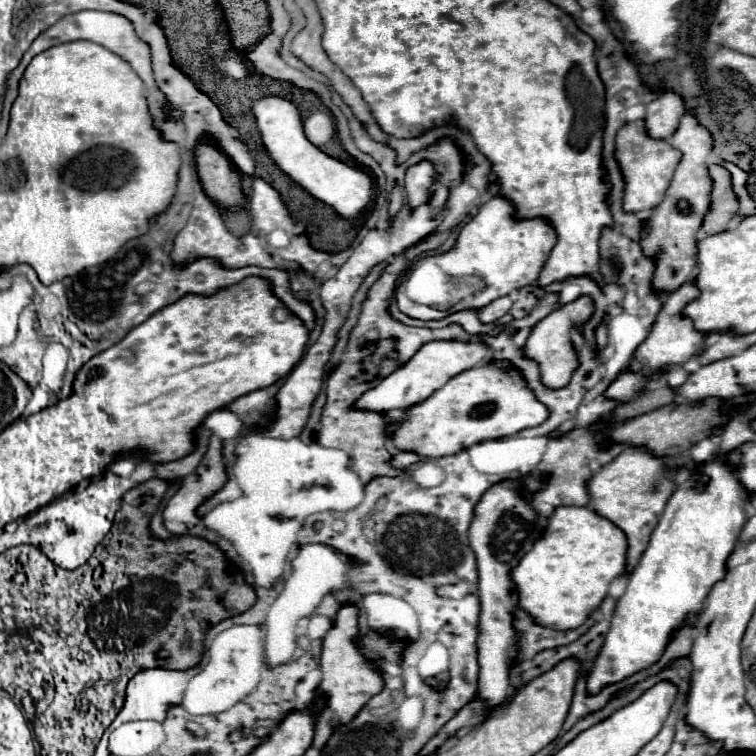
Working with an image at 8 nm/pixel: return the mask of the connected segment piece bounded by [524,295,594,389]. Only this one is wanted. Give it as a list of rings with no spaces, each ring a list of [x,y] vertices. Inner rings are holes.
[[[582,295],[582,297],[578,297],[572,303],[560,305],[558,309],[554,309],[550,315],[546,315],[534,327],[532,335],[528,337],[528,341],[524,345],[524,351],[526,351],[528,357],[532,357],[534,361],[538,361],[540,371],[542,371],[544,385],[550,385],[554,389],[568,385],[572,373],[580,365],[578,355],[576,355],[576,349],[574,349],[574,343],[572,343],[572,333],[570,331],[576,329],[576,327],[580,327],[582,323],[586,323],[592,315],[594,315],[594,301],[588,295]]]

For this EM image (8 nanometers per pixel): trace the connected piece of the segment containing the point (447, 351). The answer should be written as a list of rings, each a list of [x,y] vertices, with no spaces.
[[[430,341],[418,349],[418,353],[400,369],[384,377],[374,389],[366,391],[358,399],[360,409],[378,409],[380,413],[392,411],[392,409],[402,409],[402,407],[412,407],[422,401],[426,401],[434,391],[438,391],[450,377],[478,367],[486,365],[486,361],[492,359],[492,351],[484,341],[470,343],[470,341]]]

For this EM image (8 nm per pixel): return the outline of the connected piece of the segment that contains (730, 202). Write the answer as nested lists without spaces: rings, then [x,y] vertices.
[[[710,165],[710,175],[714,177],[714,193],[712,193],[712,209],[706,215],[702,229],[706,233],[722,233],[730,219],[736,217],[740,201],[734,195],[732,175],[724,165]]]

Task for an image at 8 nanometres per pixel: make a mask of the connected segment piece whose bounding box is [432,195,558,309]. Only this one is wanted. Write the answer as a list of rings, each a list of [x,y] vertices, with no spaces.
[[[496,195],[480,207],[480,213],[468,225],[464,225],[456,247],[432,259],[438,259],[438,267],[446,275],[452,275],[452,277],[476,275],[484,279],[484,287],[480,291],[456,303],[458,309],[468,309],[468,307],[480,309],[488,305],[490,301],[512,293],[514,289],[536,283],[538,273],[542,271],[546,257],[554,249],[556,241],[558,241],[556,231],[546,217],[520,219],[516,215],[514,203],[504,195]]]

